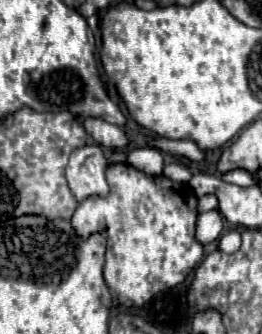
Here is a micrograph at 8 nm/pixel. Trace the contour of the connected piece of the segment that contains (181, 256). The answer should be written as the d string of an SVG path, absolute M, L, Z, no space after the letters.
M128 163L110 165L106 171L106 179L110 183L108 197L90 197L78 205L70 223L72 229L86 229L84 237L92 233L100 233L108 239L106 251L106 265L104 265L104 279L108 289L118 297L118 301L126 307L142 307L148 303L156 293L164 289L172 289L180 285L194 265L202 259L202 243L194 239L194 223L196 223L196 195L190 185L180 185L170 181L168 177L148 177L138 169L130 167Z

